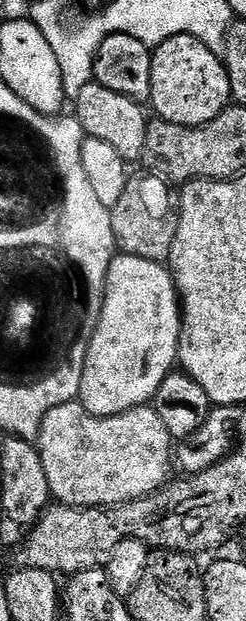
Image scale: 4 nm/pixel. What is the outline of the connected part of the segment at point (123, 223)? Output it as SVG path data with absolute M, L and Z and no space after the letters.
M143 173L143 178L131 177L124 192L113 199L110 210L110 223L117 249L123 254L131 254L149 262L162 262L169 259L170 249L178 227L176 194L171 183L154 174Z

